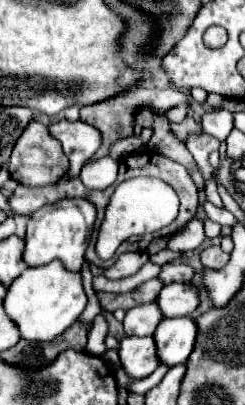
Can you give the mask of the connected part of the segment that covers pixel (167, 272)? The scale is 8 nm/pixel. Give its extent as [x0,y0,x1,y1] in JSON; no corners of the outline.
[159,262,193,284]

